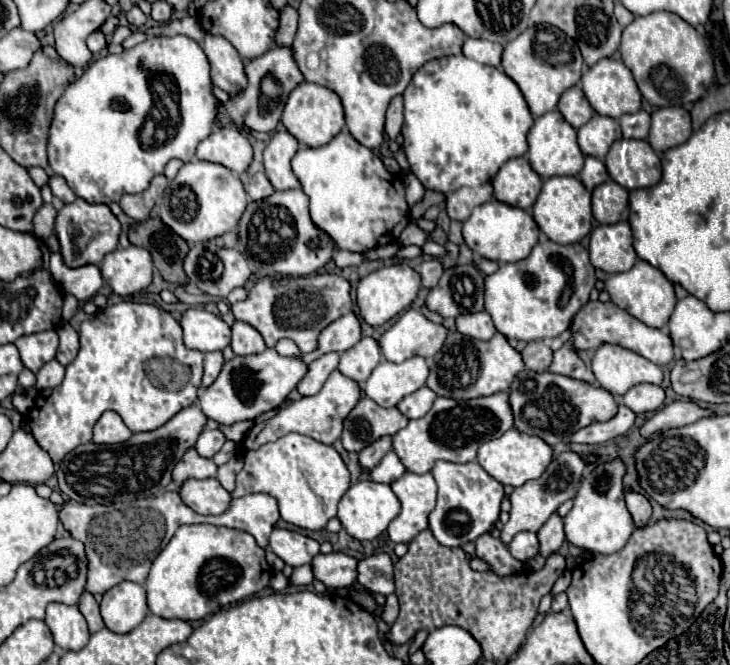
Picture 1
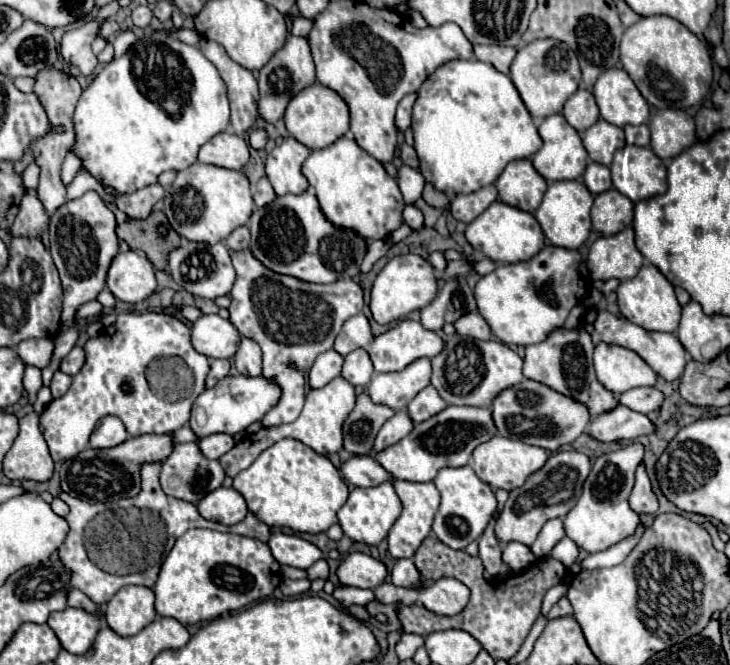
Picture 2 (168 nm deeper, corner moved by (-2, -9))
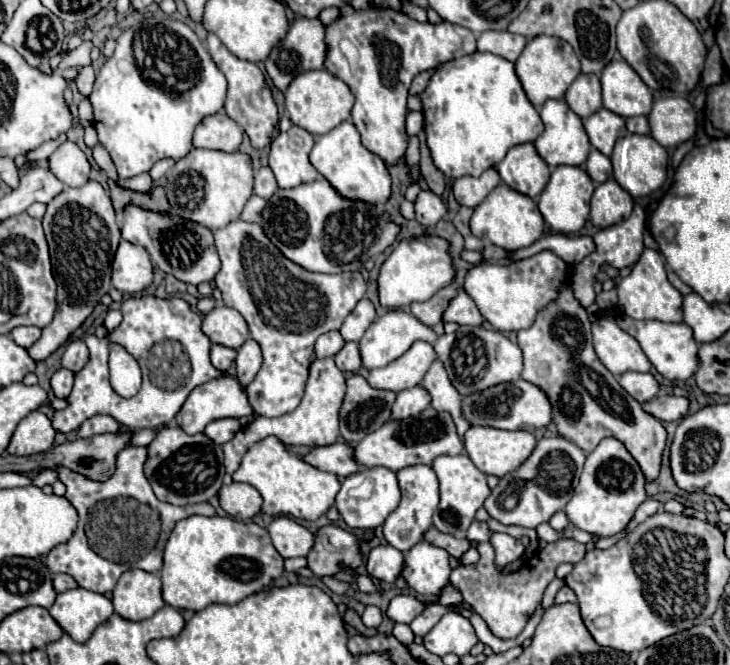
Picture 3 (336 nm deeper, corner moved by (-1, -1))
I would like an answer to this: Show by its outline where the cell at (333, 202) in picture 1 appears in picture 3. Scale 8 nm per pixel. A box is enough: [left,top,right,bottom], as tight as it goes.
[310,121,392,203]

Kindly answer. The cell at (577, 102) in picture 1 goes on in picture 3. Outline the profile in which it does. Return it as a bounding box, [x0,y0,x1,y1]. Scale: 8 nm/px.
[564,73,602,119]

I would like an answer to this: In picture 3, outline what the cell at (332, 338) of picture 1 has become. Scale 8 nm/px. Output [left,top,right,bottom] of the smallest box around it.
[340,297,376,341]

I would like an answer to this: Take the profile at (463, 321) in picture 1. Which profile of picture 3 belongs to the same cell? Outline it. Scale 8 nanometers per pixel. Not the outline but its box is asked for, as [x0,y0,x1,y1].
[442,287,482,325]

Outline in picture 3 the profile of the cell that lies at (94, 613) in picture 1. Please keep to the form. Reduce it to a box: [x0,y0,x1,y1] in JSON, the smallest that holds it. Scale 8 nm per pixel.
[52,573,78,593]

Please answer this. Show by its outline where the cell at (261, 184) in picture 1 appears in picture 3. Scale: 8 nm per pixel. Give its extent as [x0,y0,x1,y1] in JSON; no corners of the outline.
[254,167,278,199]

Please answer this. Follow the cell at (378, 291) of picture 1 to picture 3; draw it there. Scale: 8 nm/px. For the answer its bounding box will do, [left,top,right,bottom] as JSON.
[378,235,456,309]

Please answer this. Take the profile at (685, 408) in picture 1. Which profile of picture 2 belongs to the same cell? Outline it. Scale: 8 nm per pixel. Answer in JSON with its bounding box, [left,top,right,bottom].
[565,443,645,553]

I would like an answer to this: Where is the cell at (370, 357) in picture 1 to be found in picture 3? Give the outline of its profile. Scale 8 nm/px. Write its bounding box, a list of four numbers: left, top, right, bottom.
[334,343,362,373]

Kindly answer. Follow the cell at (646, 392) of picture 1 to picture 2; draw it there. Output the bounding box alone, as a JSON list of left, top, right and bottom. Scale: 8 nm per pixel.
[619,387,663,415]

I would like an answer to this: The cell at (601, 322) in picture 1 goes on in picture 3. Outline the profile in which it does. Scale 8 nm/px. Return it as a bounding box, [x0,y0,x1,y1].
[616,315,698,381]

